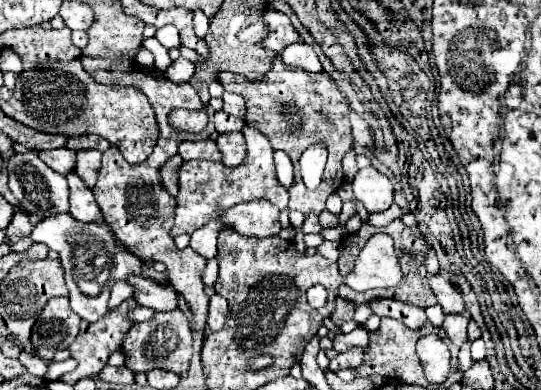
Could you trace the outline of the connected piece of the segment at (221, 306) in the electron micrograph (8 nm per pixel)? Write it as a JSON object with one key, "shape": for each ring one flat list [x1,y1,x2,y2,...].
{"shape":[[212,295,210,297,210,309,208,309,208,327,210,327,210,331,220,331,224,327,226,313,228,313,226,299,220,297,220,295]]}

